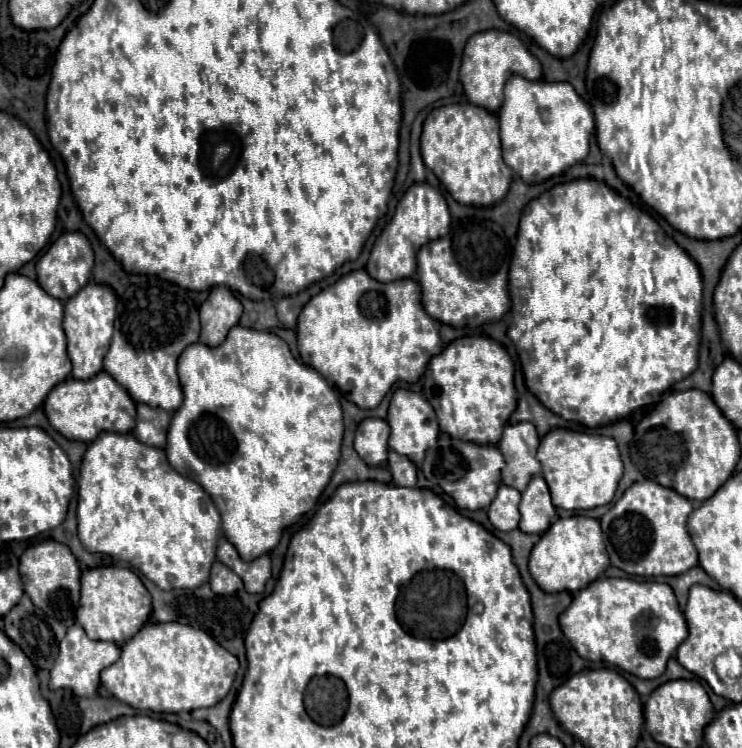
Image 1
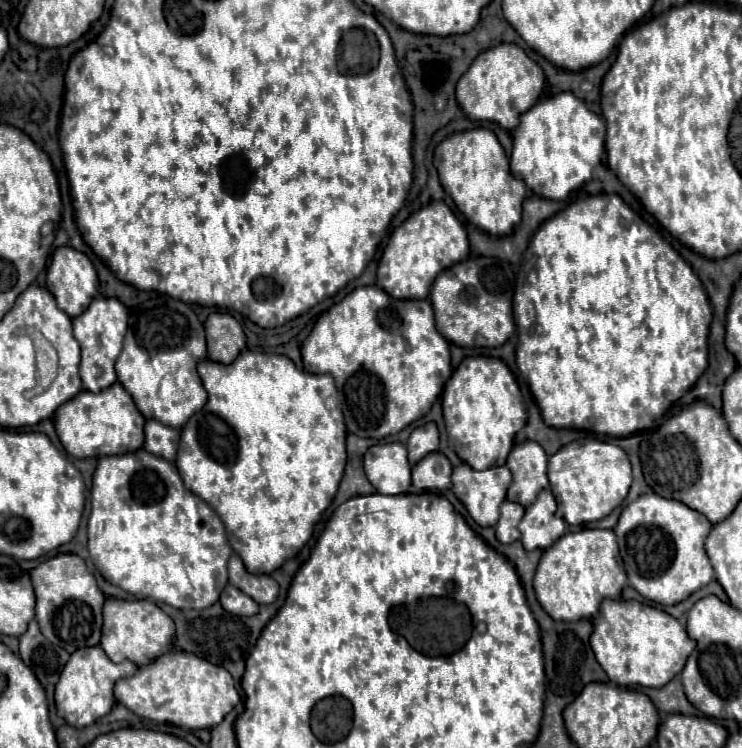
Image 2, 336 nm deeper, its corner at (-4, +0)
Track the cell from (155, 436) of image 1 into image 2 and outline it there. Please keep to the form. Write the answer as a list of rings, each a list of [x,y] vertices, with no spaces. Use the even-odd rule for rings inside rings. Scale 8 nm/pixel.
[[[147,419],[143,447],[149,449],[149,453],[157,453],[157,457],[165,457],[167,461],[175,461],[177,441],[179,441],[179,429],[163,425],[157,419]]]

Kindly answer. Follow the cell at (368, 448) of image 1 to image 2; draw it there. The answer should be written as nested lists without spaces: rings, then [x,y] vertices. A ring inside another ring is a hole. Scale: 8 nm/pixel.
[[[383,443],[367,449],[363,457],[371,485],[383,495],[405,493],[411,485],[411,465],[403,443]]]

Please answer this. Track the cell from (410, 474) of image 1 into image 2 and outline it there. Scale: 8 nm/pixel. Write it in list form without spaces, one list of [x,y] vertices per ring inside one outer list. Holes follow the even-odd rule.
[[[431,453],[421,459],[413,469],[413,485],[417,489],[439,489],[451,487],[451,463],[443,453]]]

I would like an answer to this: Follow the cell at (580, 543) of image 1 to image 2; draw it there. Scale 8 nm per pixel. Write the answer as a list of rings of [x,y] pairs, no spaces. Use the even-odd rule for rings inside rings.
[[[581,529],[565,533],[543,551],[533,585],[537,601],[555,621],[593,619],[601,599],[619,599],[621,589],[627,585],[625,569],[619,567],[619,547],[613,529]]]

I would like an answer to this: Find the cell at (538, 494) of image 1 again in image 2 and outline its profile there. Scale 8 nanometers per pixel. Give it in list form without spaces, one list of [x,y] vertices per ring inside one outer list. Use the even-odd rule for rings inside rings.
[[[543,489],[537,499],[525,509],[519,523],[521,543],[527,551],[547,549],[567,531],[567,523],[557,513],[557,501],[549,489]]]

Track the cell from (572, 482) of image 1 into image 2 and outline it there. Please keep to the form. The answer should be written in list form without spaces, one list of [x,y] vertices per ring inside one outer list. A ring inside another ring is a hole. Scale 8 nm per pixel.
[[[577,439],[549,457],[549,483],[555,501],[571,525],[583,525],[607,517],[625,497],[631,486],[632,468],[627,453],[607,441]]]

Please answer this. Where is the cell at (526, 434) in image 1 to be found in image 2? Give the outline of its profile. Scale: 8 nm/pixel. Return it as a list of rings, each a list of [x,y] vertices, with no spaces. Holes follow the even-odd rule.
[[[523,441],[519,445],[515,445],[507,457],[507,467],[511,469],[513,473],[513,481],[507,489],[507,499],[509,501],[517,501],[521,505],[531,505],[533,503],[533,497],[537,497],[537,493],[541,489],[547,489],[549,487],[549,481],[547,481],[547,455],[543,451],[543,447],[537,443],[537,441]]]

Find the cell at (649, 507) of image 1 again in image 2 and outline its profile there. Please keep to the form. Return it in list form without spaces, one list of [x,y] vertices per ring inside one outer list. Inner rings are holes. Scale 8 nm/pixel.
[[[645,493],[629,503],[613,529],[629,585],[661,605],[675,605],[705,587],[713,579],[713,567],[703,547],[709,529],[711,523],[705,515],[657,493]]]

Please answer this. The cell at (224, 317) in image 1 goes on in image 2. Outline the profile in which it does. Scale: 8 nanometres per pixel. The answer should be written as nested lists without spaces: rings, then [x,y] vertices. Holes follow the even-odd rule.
[[[211,313],[205,321],[207,353],[211,361],[229,363],[245,347],[245,333],[241,323],[229,313]]]

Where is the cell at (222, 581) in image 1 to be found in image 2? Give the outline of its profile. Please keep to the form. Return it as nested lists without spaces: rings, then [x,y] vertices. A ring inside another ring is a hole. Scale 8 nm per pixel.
[[[227,583],[225,589],[221,591],[221,605],[227,613],[233,615],[255,615],[259,609],[259,605],[249,595],[245,595],[231,583]]]

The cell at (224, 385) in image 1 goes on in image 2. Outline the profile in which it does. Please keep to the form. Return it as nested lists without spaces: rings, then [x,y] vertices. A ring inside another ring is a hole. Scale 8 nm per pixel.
[[[241,351],[229,365],[203,359],[197,369],[209,399],[181,429],[181,443],[189,445],[191,451],[177,455],[175,465],[185,487],[205,499],[225,521],[229,545],[243,559],[245,569],[269,575],[309,541],[315,523],[331,505],[343,477],[347,429],[341,407],[327,405],[329,397],[337,397],[335,381],[331,375],[309,375],[297,369],[285,355],[257,351]]]

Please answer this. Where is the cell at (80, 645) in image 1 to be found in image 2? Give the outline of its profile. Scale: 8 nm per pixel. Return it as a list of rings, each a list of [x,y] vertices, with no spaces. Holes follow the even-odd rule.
[[[97,645],[97,647],[85,647],[85,649],[77,649],[65,669],[61,671],[61,677],[55,685],[55,705],[57,705],[57,713],[73,727],[87,727],[93,721],[97,721],[99,717],[107,715],[111,711],[111,707],[115,705],[113,699],[113,685],[117,679],[121,677],[129,677],[137,671],[137,665],[131,661],[121,661],[121,663],[113,663],[107,653]]]

